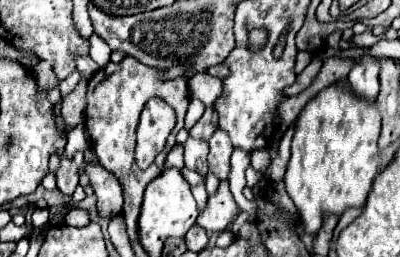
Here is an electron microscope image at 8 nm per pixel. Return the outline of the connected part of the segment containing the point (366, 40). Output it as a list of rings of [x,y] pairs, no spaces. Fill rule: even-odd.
[[[367,30],[361,35],[353,35],[351,40],[349,41],[352,46],[359,47],[362,49],[368,49],[372,47],[374,44],[381,40],[381,36],[376,36],[372,33],[371,30]]]

